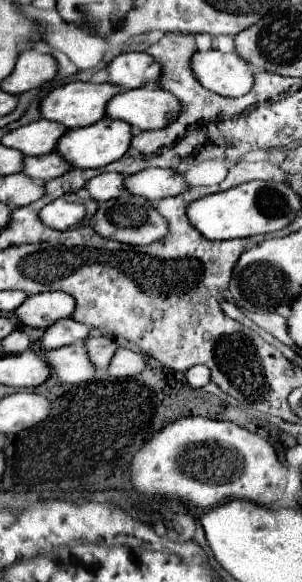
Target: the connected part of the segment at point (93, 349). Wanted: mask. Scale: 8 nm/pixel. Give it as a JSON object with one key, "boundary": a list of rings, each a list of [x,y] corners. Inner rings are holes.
{"boundary":[[[88,337],[84,341],[84,347],[88,351],[88,359],[92,361],[92,365],[96,369],[106,369],[110,359],[112,359],[112,355],[114,355],[114,351],[118,349],[116,341],[110,339],[110,337],[98,337],[98,339]]]}

